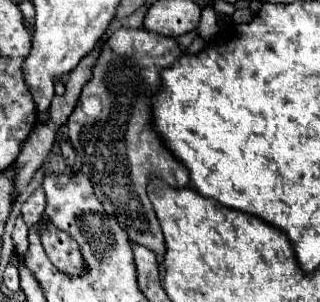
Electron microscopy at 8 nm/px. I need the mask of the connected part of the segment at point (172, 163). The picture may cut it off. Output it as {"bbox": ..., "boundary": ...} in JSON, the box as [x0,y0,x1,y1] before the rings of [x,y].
{"bbox":[65,27,189,263],"boundary":[[[129,27],[113,31],[95,63],[93,79],[81,93],[81,97],[97,95],[103,103],[103,111],[99,117],[87,117],[81,105],[77,105],[65,125],[69,139],[83,161],[83,173],[91,179],[105,213],[117,219],[131,243],[149,247],[159,263],[165,257],[165,239],[147,197],[147,183],[153,177],[161,177],[171,187],[183,189],[189,185],[189,173],[153,131],[149,101],[159,87],[159,71],[177,57],[181,57],[181,49],[169,37]]]}

